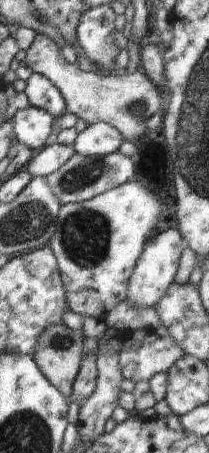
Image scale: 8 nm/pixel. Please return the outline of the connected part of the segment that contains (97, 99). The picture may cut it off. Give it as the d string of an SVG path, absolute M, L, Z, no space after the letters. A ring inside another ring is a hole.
M37 34L31 47L26 49L22 60L32 72L45 75L55 85L63 99L68 103L67 111L85 120L89 124L111 123L122 135L125 141L135 142L147 129L147 120L157 113L161 113L160 95L157 85L138 69L135 73L110 75L104 72L86 73L77 64L69 64L62 56L57 45L49 37Z

